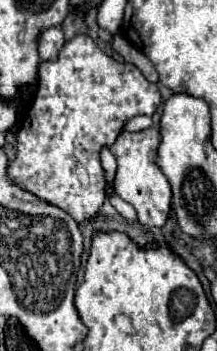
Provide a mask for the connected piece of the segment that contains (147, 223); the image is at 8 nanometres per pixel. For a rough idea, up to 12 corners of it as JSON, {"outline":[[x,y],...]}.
{"outline":[[160,129],[122,131],[114,189],[144,227],[164,227],[172,189]]}

